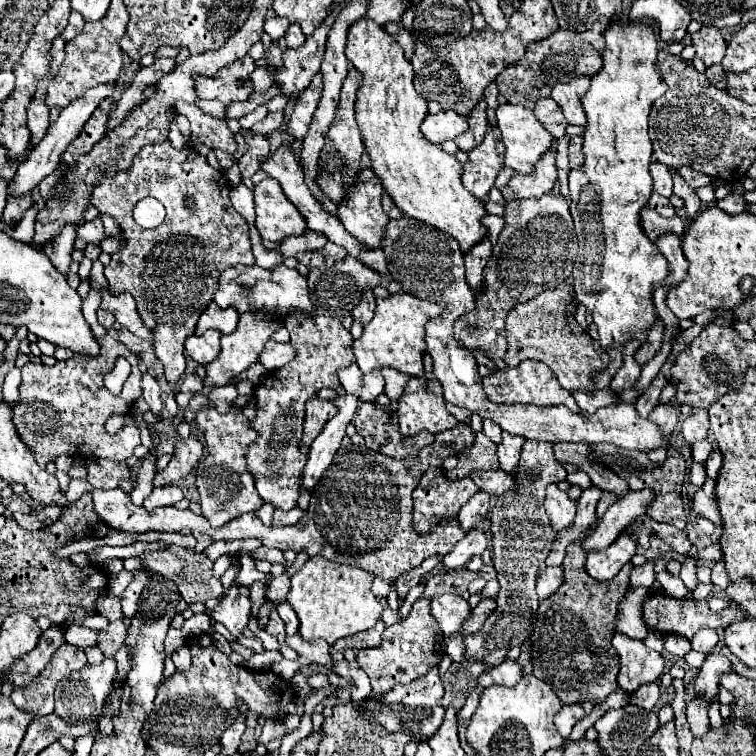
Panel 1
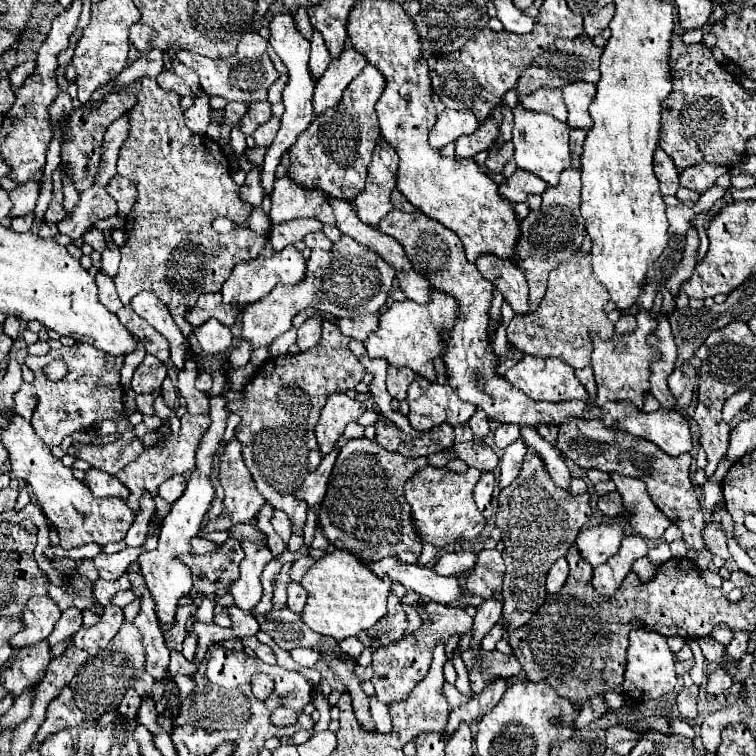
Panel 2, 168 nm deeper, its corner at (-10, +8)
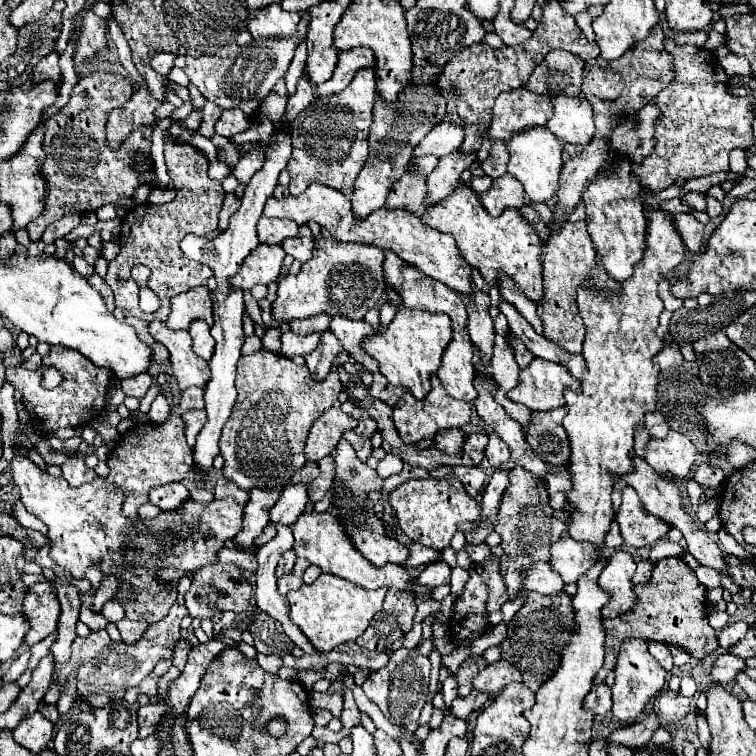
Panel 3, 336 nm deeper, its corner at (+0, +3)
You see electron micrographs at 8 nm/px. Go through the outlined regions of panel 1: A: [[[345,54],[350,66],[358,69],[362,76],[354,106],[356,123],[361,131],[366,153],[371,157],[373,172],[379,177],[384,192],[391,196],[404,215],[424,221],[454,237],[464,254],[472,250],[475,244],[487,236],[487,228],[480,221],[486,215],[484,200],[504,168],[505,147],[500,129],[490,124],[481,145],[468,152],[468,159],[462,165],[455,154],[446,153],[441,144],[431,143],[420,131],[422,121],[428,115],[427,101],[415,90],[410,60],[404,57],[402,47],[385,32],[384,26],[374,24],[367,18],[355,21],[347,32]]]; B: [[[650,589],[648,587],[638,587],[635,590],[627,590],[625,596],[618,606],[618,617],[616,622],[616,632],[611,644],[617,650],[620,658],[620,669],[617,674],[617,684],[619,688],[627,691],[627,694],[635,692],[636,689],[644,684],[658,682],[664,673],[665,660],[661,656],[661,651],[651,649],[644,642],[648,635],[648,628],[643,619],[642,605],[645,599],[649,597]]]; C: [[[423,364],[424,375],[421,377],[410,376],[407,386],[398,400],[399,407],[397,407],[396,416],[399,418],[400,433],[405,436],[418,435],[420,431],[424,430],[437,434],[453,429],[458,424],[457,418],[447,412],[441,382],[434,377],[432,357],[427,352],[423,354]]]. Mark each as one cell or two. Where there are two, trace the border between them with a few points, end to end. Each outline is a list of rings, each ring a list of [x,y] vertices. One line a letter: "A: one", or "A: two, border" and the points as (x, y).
A: two, border (462, 165), (461, 183), (474, 196), (483, 200)
B: two, border (616, 631), (618, 630), (643, 640)
C: one

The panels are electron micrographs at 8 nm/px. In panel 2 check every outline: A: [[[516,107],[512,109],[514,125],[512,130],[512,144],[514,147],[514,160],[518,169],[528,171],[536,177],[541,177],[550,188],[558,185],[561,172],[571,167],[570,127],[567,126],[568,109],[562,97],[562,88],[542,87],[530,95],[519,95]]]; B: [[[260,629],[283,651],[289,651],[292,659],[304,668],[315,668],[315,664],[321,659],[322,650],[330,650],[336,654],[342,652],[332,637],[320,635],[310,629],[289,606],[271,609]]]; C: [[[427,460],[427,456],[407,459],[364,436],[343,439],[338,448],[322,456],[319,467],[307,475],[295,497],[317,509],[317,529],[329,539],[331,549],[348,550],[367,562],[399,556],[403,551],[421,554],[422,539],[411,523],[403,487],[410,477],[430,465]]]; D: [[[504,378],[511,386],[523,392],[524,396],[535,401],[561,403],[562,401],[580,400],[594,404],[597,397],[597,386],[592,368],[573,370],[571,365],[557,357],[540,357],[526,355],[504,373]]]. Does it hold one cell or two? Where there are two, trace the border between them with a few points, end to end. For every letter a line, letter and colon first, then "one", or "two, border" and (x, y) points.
A: two, border (518, 104), (534, 112), (551, 114), (565, 122)
B: two, border (290, 652), (296, 647), (312, 647), (320, 652)
C: two, border (338, 448), (323, 500), (317, 508)
D: two, border (574, 370), (576, 378), (588, 394), (588, 400)

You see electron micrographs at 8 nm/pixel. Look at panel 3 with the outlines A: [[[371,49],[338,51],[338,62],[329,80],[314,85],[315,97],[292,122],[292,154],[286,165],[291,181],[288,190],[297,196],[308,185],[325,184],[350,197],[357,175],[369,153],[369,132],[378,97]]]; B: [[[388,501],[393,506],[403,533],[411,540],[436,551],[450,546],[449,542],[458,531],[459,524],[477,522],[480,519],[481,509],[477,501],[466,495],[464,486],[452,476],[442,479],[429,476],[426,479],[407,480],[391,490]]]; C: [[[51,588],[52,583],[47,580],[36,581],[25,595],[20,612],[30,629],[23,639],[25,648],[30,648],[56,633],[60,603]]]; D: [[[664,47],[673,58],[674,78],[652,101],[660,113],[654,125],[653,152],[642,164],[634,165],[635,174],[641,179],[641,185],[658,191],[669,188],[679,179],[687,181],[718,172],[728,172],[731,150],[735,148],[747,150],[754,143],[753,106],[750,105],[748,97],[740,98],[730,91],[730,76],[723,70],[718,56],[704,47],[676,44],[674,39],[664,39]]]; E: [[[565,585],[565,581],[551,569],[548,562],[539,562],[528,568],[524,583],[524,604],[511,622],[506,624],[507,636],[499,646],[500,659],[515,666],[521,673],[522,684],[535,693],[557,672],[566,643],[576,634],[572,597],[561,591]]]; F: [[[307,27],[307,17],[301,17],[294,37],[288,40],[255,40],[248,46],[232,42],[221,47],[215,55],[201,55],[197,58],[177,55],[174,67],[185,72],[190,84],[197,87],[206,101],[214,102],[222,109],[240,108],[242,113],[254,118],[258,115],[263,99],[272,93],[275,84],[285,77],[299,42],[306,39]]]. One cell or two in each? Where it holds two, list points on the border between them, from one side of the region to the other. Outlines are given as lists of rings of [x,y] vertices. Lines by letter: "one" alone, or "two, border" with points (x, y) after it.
A: two, border (372, 68), (361, 67), (343, 89), (330, 96), (315, 96)
B: one
C: one
D: one
E: two, border (524, 591), (536, 591), (542, 595), (554, 595), (561, 591)
F: one

